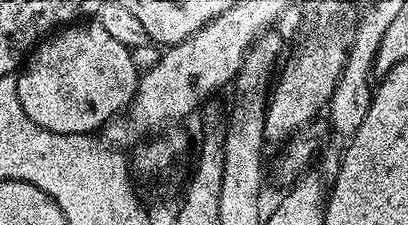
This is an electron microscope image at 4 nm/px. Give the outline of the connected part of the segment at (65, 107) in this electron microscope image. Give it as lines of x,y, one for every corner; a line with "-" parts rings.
74,22
62,27
56,34
42,39
16,73
23,114
27,114
35,126
43,126
43,130
59,134
93,134
104,129
114,116
128,109
133,102
133,95
137,93
139,68
129,61
129,52
130,45
118,42
96,22

